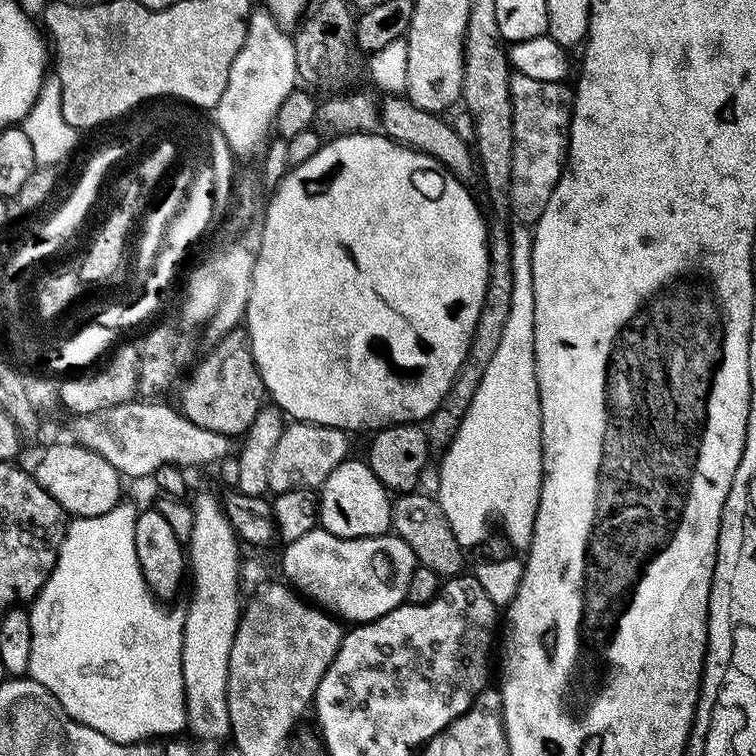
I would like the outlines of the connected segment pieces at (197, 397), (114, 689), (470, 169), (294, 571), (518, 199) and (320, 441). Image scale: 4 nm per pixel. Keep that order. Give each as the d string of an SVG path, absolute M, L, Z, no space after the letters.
M231 328L215 341L216 345L197 362L180 388L179 411L202 430L214 430L233 438L243 437L258 410L266 403L264 383L254 362L248 329Z
M121 502L114 506L114 510L110 510L106 514L98 514L97 516L81 516L73 519L68 525L68 531L64 533L64 541L60 547L58 554L58 562L54 566L54 570L50 574L50 578L41 588L40 593L36 595L35 600L30 604L30 615L32 617L32 645L30 646L30 666L28 667L28 676L36 680L42 686L46 686L46 690L50 690L50 694L54 694L54 698L58 698L58 702L62 702L62 710L66 710L66 714L71 720L76 720L80 724L90 726L90 730L98 730L98 734L106 734L106 738L110 738L119 744L138 744L147 741L149 738L160 738L156 736L168 736L164 738L172 738L175 732L185 731L188 728L188 707L184 701L184 679L182 678L182 642L184 641L184 612L181 609L168 609L161 601L153 596L152 591L148 589L148 583L144 581L142 570L138 566L138 554L134 550L134 522L136 521L137 505Z
M388 94L379 101L378 111L380 114L379 127L383 135L391 140L397 140L399 144L407 148L417 148L425 152L427 156L433 156L439 162L441 168L452 173L459 180L472 182L478 176L478 164L474 159L473 149L447 124L443 115L427 112L412 105L411 102L400 94Z
M322 527L310 530L310 534L302 534L302 538L291 541L284 546L284 557L280 560L280 568L284 571L283 579L299 595L311 603L321 607L329 614L335 614L341 621L366 624L382 618L390 610L399 608L408 599L408 587L412 575L416 573L418 561L414 550L406 546L401 536L385 534L383 536L367 536L366 538L338 538Z
M517 71L509 75L508 81L514 150L510 174L506 178L506 191L511 215L525 226L535 226L542 218L542 210L546 210L550 202L550 194L554 194L554 186L558 186L564 173L574 92L565 81L542 82L538 78L526 78L526 74Z
M289 423L284 429L282 438L278 438L278 446L274 446L274 455L270 457L268 492L279 494L299 488L318 490L326 482L326 478L330 478L334 466L349 459L348 440L350 440L349 433L334 426Z

